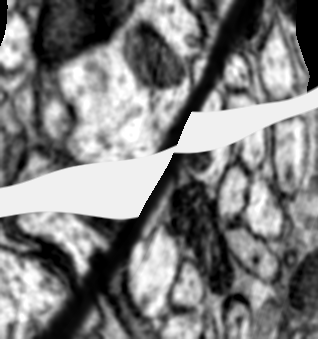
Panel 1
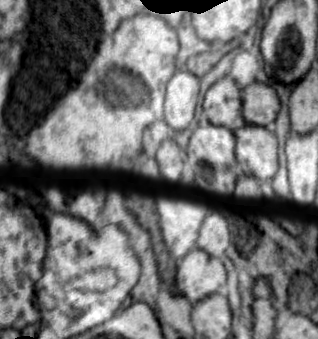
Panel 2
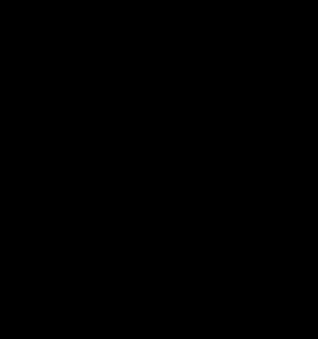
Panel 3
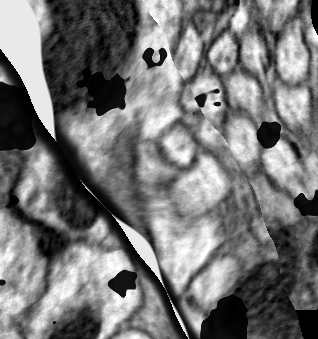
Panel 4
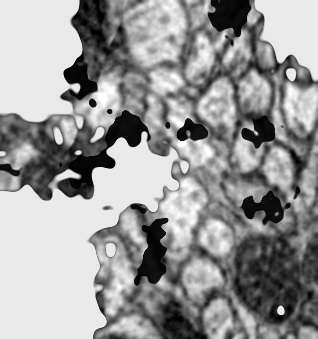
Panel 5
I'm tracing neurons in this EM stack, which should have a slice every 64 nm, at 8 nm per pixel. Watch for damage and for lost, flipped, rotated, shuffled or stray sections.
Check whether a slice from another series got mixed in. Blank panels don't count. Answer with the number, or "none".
none

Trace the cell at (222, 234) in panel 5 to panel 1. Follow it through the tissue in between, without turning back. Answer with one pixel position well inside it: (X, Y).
(188, 292)

